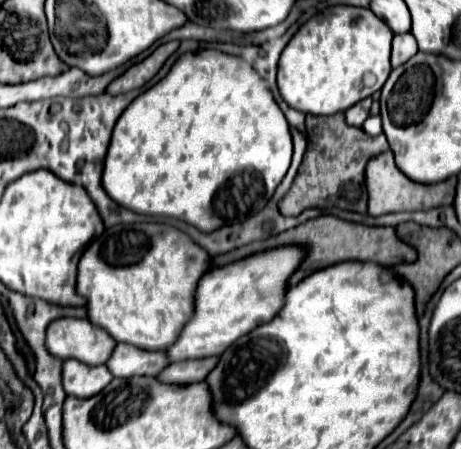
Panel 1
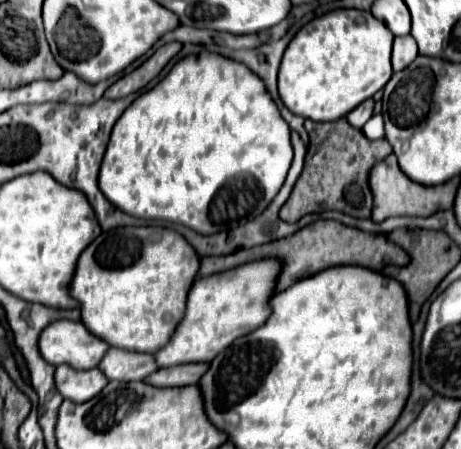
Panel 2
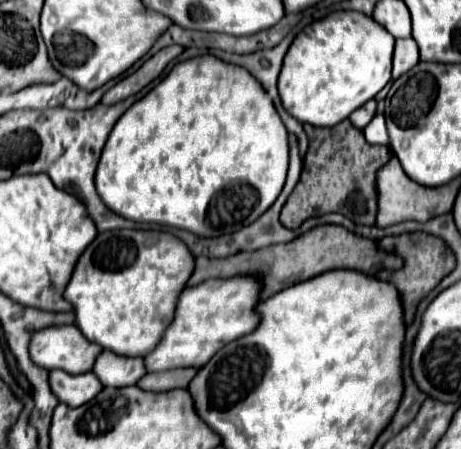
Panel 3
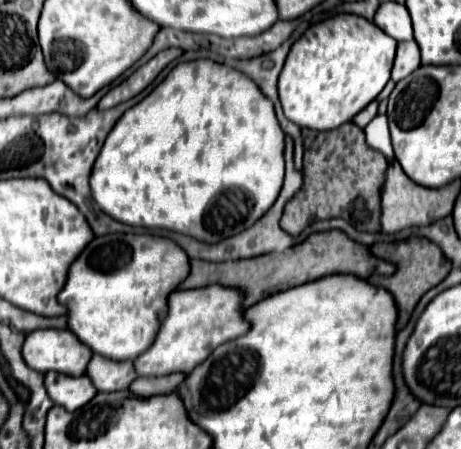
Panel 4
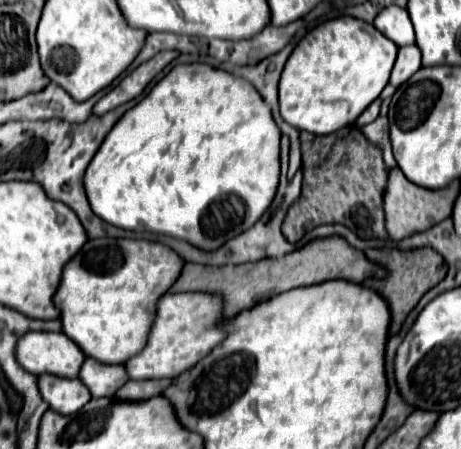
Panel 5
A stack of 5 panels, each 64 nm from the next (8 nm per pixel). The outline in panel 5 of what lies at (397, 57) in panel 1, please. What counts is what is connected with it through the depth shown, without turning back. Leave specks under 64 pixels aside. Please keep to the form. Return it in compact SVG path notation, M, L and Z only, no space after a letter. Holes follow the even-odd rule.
M416 46L400 48L394 70L392 70L392 76L390 76L390 84L394 88L398 88L400 84L404 84L418 70L420 70L420 50Z

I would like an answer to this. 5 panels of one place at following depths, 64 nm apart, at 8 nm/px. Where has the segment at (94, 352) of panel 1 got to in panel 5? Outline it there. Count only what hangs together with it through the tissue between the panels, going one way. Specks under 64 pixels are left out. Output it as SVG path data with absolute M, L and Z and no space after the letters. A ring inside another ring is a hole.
M26 332L16 344L16 362L30 374L76 378L84 354L62 332Z

